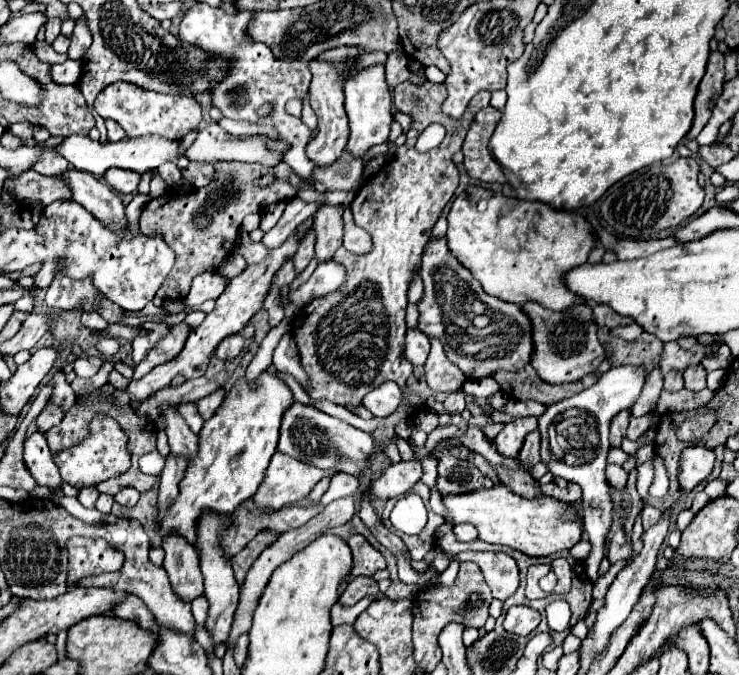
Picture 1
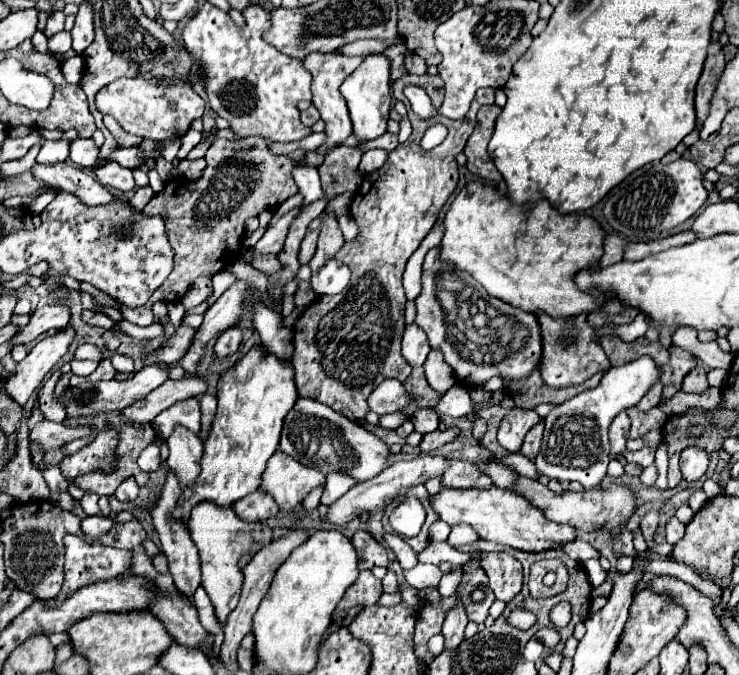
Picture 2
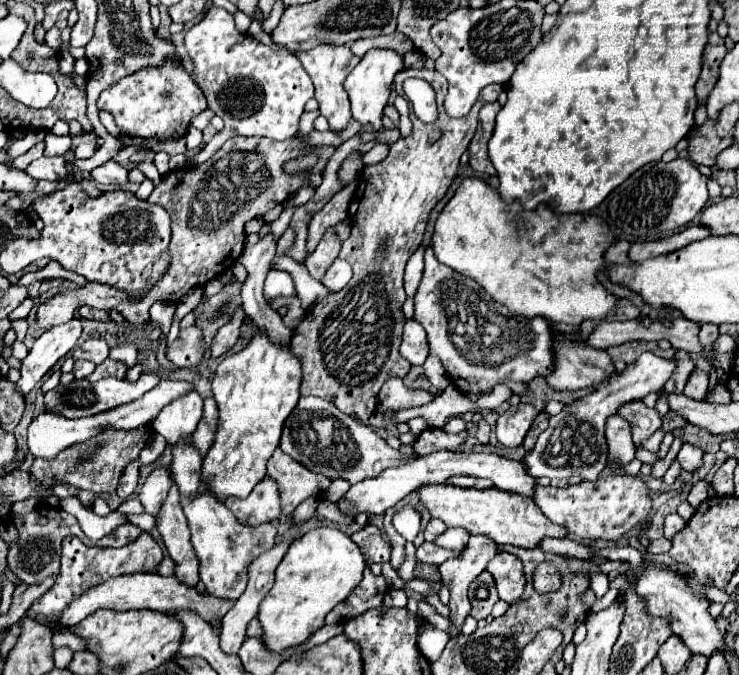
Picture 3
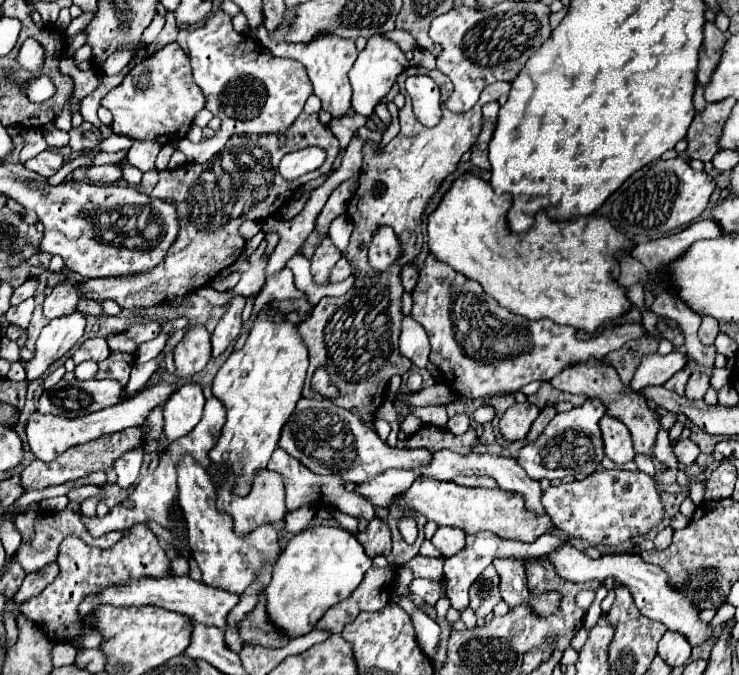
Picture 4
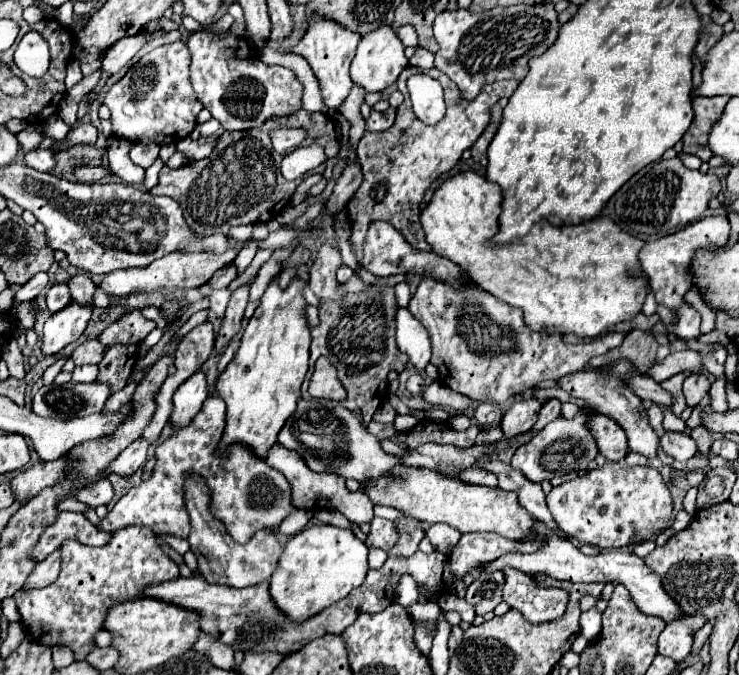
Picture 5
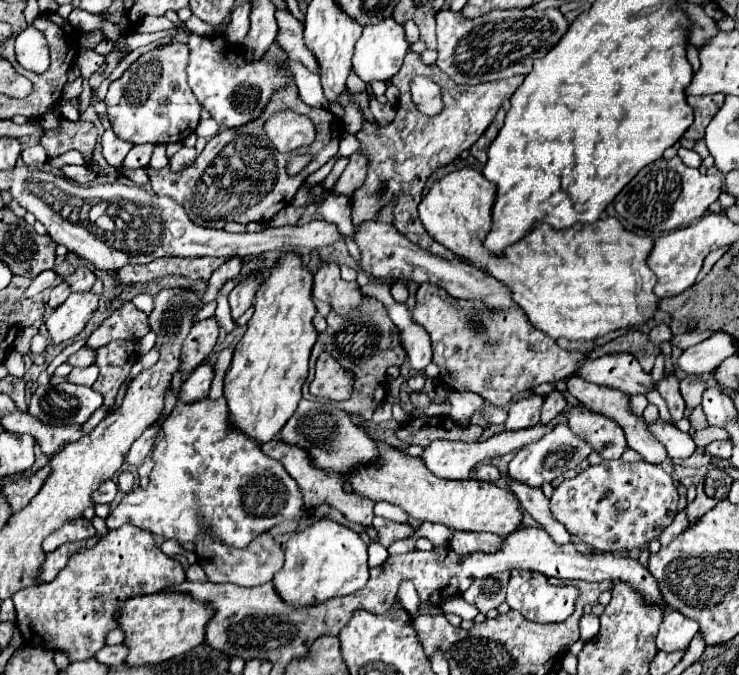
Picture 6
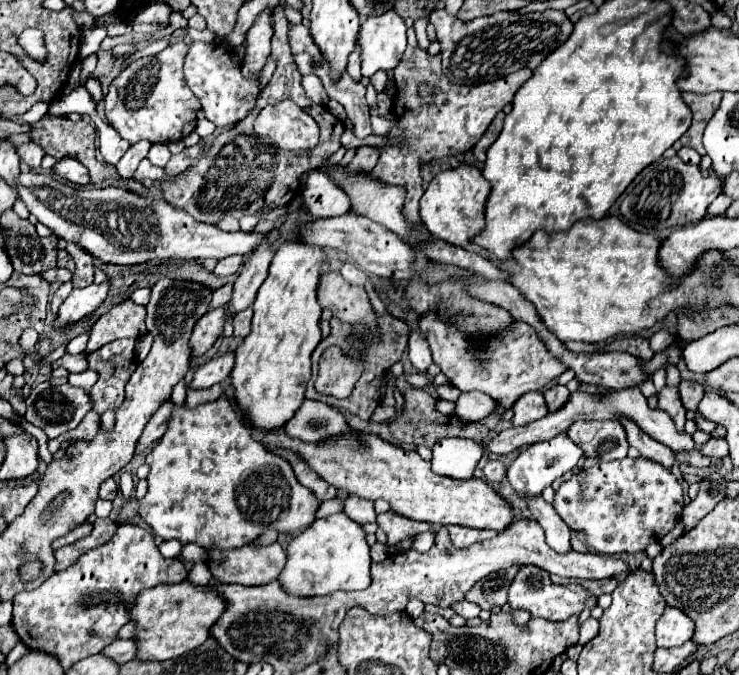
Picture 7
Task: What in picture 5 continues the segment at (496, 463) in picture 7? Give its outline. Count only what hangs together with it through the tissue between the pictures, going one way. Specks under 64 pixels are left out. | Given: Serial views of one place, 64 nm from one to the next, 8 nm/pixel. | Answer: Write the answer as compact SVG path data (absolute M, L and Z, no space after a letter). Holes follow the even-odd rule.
M464 470L458 480L466 482L466 484L478 484L478 486L488 486L494 488L496 486L496 476L492 472L484 472L484 470Z

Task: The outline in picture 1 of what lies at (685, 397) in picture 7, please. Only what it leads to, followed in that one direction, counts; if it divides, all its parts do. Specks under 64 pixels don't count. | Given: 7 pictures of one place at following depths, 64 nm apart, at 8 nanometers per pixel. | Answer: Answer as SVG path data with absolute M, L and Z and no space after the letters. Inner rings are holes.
M694 364L694 366L688 366L684 370L684 382L686 382L686 390L692 390L692 392L700 392L706 388L706 370L702 364Z

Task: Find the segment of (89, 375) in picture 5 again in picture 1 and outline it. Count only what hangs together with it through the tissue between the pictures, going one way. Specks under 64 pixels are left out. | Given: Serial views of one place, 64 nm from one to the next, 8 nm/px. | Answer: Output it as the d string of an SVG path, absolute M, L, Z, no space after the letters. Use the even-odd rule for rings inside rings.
M76 358L74 360L74 372L76 372L76 376L90 378L100 370L102 364L104 364L102 358Z

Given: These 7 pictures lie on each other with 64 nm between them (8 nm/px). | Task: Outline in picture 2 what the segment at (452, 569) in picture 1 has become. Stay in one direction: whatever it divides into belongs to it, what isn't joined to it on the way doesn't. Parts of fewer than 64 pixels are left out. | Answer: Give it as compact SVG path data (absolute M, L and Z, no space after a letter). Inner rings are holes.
M452 570L450 574L444 574L442 576L442 580L440 580L440 584L438 584L438 592L442 594L442 596L450 596L456 588L458 588L458 584L460 584L460 572L456 572L456 570Z

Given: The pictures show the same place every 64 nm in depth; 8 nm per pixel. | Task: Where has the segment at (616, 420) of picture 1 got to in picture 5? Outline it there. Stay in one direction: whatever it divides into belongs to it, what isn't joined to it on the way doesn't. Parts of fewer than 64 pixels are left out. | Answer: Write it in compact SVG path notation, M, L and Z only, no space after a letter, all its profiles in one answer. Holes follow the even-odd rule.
M598 414L590 420L590 432L598 442L600 454L604 454L610 462L620 462L630 452L626 432L616 420Z

